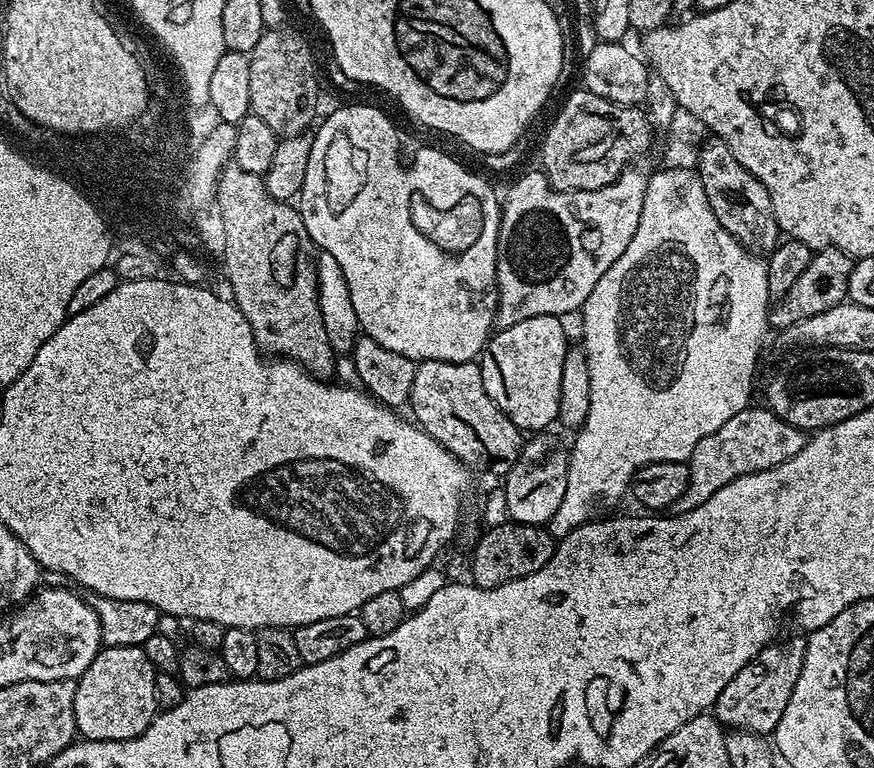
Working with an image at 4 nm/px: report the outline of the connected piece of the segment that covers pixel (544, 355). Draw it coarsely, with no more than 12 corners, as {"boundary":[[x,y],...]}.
{"boundary":[[559,316],[501,328],[486,394],[528,434],[558,420],[570,347]]}

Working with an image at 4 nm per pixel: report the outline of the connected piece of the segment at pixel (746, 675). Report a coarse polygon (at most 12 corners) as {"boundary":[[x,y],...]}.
{"boundary":[[803,639],[767,644],[718,694],[725,729],[775,733]]}

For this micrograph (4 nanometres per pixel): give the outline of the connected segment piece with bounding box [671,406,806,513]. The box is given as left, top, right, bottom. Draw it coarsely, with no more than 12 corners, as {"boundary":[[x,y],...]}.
{"boundary":[[749,406],[694,446],[673,513],[802,450],[805,433]]}

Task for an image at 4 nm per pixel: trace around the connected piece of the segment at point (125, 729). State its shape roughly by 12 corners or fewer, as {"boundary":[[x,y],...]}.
{"boundary":[[102,647],[76,680],[85,740],[129,740],[158,715],[143,647]]}

